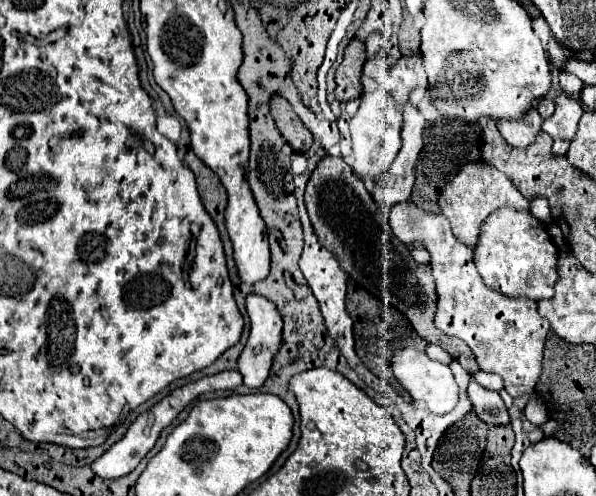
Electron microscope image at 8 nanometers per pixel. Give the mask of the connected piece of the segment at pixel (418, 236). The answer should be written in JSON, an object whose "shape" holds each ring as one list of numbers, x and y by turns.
{"shape":[[399,202,389,208,386,218,393,234,403,244,425,242,425,248,431,252,431,268,439,296,435,326,449,336,465,340,477,356,481,370,499,374,505,380,505,390,513,398,531,392,541,374,543,348,549,332,549,322,537,312,537,302,529,298,507,298,485,288,473,262,473,250,453,236,451,224,443,214,425,214,413,202]]}

